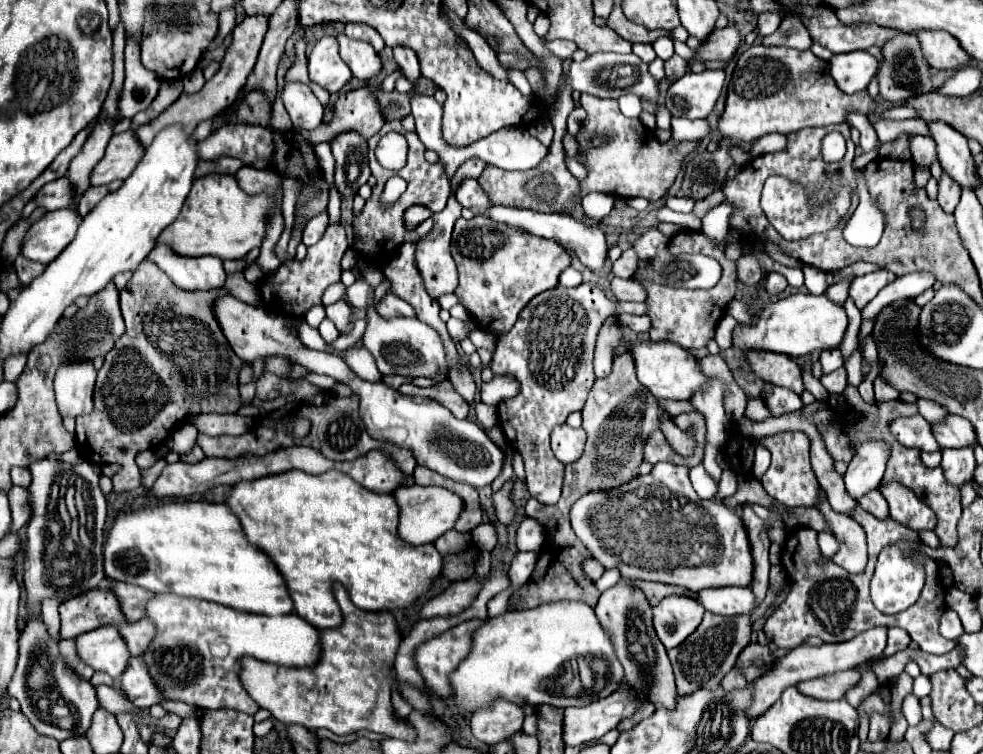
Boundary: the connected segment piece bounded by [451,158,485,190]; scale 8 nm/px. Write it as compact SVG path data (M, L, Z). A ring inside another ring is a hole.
M469 158L467 162L463 162L451 182L451 190L455 190L459 186L459 182L465 178L477 178L483 172L483 168L485 168L485 162L479 158Z

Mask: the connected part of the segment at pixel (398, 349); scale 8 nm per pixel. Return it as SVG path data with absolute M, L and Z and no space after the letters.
M374 289L369 293L367 308L367 330L363 334L363 346L375 356L377 368L383 376L389 374L401 374L401 376L437 376L441 368L447 368L445 360L445 348L441 344L439 334L423 324L417 318L407 318L407 316L395 316L391 320L379 316L375 312Z

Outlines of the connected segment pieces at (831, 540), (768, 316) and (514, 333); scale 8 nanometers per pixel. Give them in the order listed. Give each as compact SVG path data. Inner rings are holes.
M820 532L818 534L818 544L821 552L828 558L833 556L833 552L837 552L837 540L835 540L835 536L830 532Z
M799 292L777 302L767 302L755 326L737 324L737 328L733 330L733 346L739 348L741 352L769 350L769 352L779 352L779 354L797 358L797 356L807 356L815 350L821 352L821 350L839 348L845 338L847 324L849 320L843 306L835 304L825 294L813 296L813 294Z
M583 282L575 288L555 286L551 292L535 296L519 314L515 326L497 340L497 352L491 360L493 374L513 374L521 382L521 392L497 406L499 426L513 450L521 454L527 472L527 488L541 504L557 504L565 470L551 452L549 434L553 426L565 422L571 412L583 410L595 382L593 348L597 332L603 320L615 312L617 304L595 284ZM515 432L539 432L539 444L519 440Z

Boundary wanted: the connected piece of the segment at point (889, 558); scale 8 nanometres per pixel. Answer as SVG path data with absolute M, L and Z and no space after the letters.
M897 542L897 544L883 548L879 554L877 568L871 578L869 588L871 588L871 600L875 608L881 610L883 614L897 614L913 605L920 596L925 583L925 570L923 566L909 558L909 550L913 548L905 546L905 542Z

